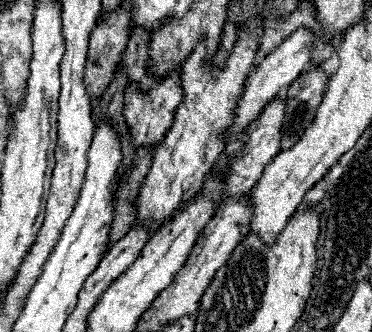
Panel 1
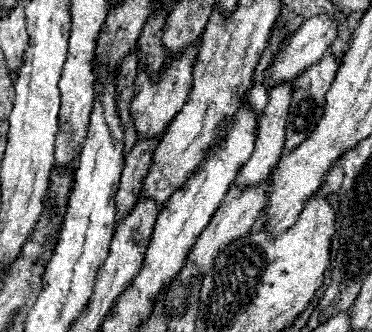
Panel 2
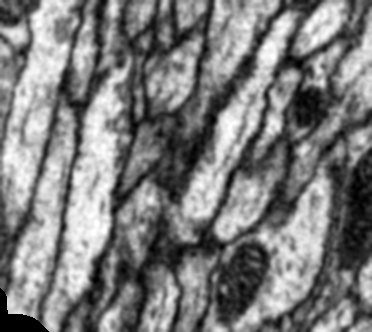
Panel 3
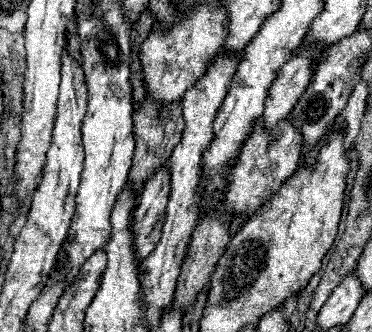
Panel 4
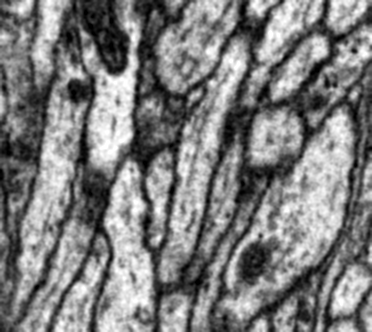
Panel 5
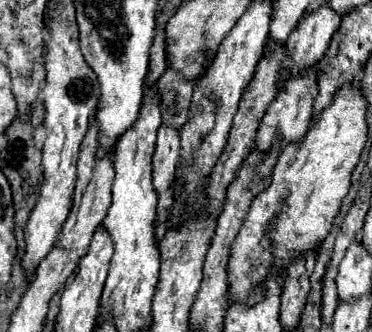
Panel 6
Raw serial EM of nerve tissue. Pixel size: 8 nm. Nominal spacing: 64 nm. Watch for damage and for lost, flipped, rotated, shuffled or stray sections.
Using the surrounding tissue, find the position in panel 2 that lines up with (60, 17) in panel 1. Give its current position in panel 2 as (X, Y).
(60, 22)

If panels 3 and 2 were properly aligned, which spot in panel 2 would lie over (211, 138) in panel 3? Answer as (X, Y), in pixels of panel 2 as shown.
(211, 139)

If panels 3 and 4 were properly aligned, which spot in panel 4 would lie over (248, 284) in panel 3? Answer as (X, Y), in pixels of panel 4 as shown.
(247, 281)

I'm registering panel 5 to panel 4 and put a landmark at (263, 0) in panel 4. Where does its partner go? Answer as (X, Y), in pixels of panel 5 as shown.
(266, 1)

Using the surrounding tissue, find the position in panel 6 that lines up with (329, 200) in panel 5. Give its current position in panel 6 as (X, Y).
(325, 198)

